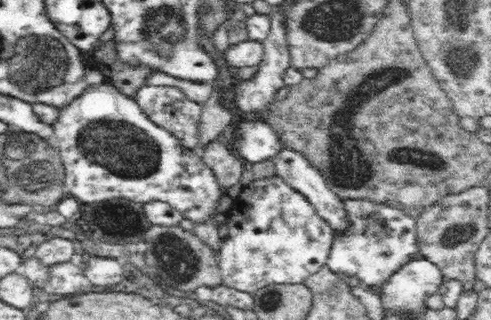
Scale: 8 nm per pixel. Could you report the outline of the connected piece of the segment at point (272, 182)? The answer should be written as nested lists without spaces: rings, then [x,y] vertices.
[[[276,173],[243,186],[237,198],[233,199],[226,222],[228,235],[221,239],[216,255],[223,284],[250,293],[274,283],[304,284],[307,277],[318,273],[325,265],[335,233],[335,229],[318,215],[308,198]]]

